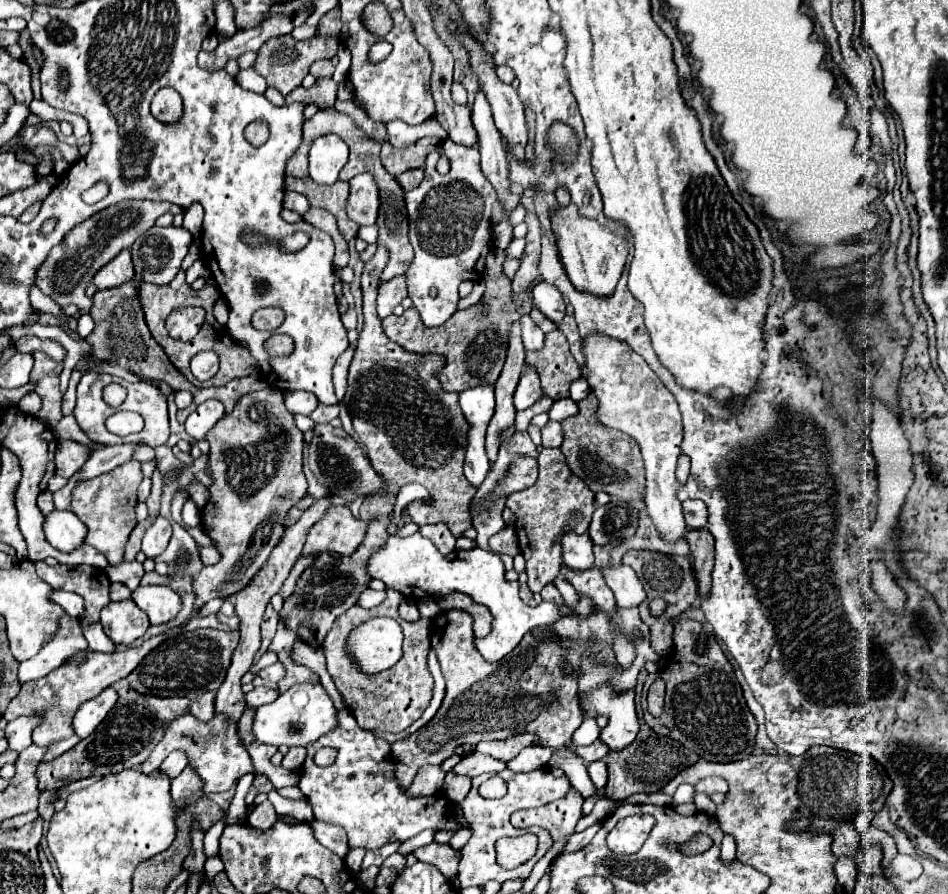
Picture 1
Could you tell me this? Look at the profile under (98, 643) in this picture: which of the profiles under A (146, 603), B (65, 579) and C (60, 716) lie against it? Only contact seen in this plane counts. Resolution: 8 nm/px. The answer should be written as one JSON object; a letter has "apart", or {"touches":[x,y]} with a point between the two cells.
{"A":"apart","B":{"touches":[90,623]},"C":{"touches":[103,652]}}

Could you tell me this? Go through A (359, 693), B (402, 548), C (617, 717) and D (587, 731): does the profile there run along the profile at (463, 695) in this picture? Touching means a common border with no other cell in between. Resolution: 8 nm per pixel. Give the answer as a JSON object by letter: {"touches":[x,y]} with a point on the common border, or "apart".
{"A":{"touches":[430,634]},"B":{"touches":[500,659]},"C":{"touches":[581,708]},"D":{"touches":[575,730]}}

